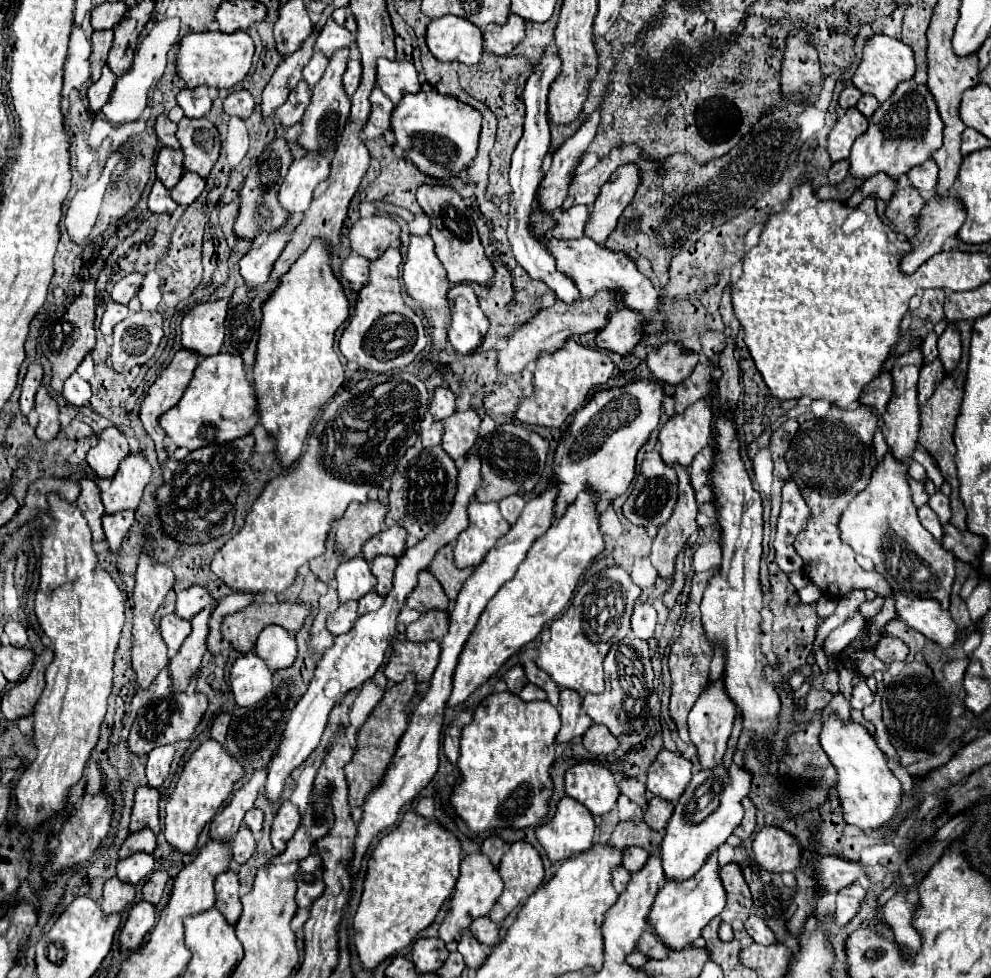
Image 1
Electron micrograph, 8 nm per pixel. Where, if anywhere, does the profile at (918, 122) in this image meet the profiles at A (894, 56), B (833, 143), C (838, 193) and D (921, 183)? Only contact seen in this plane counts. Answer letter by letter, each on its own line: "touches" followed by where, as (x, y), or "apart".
A: touches (895, 89)
B: touches (858, 137)
C: touches (855, 177)
D: touches (917, 165)

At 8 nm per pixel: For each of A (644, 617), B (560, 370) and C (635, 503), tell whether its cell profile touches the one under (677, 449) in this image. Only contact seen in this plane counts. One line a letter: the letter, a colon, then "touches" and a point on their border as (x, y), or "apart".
A: apart
B: apart
C: touches (662, 458)

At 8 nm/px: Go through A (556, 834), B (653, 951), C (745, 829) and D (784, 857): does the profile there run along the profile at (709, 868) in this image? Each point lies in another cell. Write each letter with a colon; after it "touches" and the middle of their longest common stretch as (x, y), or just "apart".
A: apart
B: touches (661, 939)
C: apart
D: apart

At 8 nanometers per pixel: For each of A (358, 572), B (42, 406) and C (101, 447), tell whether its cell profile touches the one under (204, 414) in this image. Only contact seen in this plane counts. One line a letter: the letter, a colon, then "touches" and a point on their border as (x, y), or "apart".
A: apart
B: apart
C: apart

